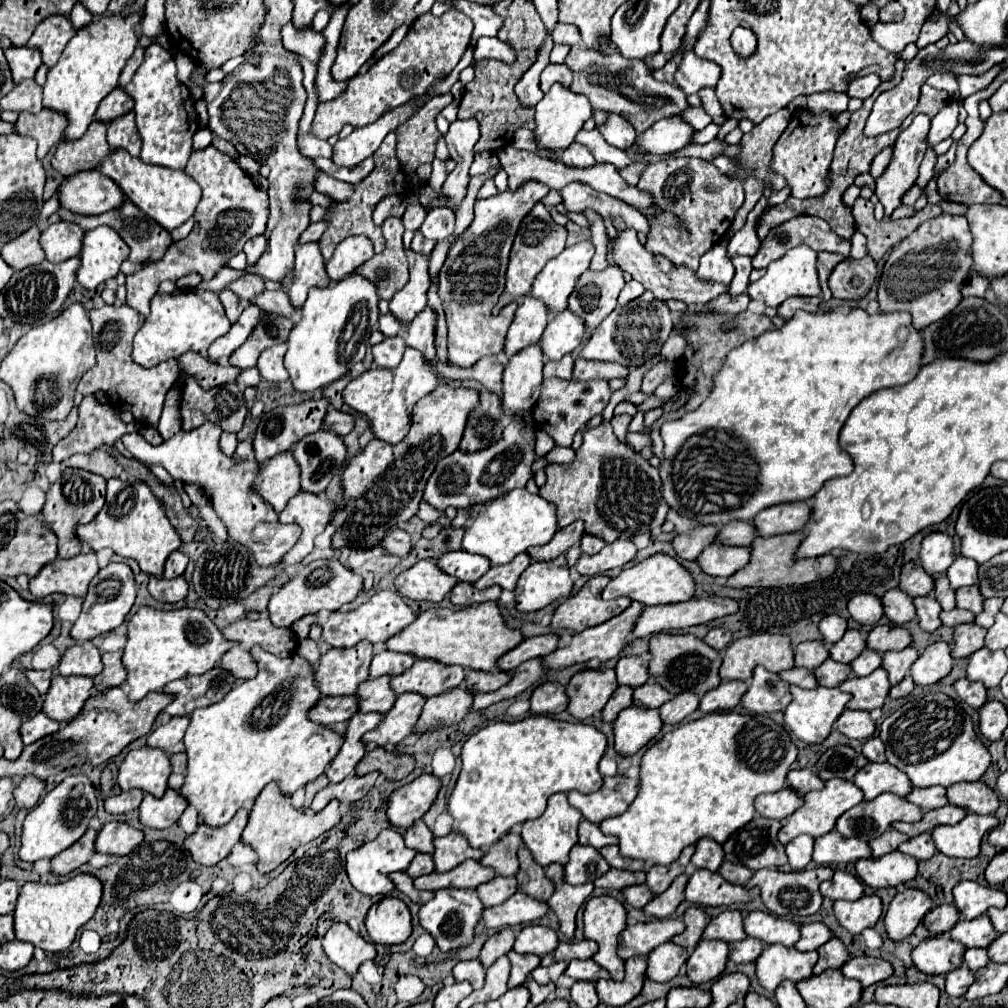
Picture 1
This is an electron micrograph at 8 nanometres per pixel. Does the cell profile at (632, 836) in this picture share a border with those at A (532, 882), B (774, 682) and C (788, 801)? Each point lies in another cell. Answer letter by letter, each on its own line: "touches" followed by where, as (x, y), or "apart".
A: apart
B: touches (759, 714)
C: touches (765, 793)

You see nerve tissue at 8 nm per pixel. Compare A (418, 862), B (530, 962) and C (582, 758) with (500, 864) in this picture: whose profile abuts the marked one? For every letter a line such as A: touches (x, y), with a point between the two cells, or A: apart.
A: apart
B: apart
C: touches (499, 839)

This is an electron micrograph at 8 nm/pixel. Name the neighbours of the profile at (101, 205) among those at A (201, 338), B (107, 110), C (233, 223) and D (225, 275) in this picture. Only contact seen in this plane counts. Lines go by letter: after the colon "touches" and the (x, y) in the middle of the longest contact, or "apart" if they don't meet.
A: apart
B: apart
C: apart
D: apart

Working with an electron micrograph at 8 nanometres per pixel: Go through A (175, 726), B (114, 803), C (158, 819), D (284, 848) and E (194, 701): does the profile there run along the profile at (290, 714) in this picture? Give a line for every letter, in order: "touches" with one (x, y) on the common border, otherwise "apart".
A: touches (184, 734)
B: apart
C: touches (182, 797)
D: touches (265, 787)
E: touches (215, 701)

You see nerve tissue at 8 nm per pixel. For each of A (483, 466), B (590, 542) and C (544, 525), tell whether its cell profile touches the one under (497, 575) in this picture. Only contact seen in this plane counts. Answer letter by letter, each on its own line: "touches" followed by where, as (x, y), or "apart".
A: apart
B: apart
C: touches (508, 561)

